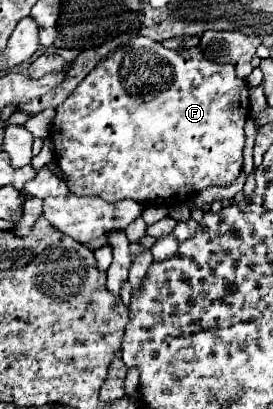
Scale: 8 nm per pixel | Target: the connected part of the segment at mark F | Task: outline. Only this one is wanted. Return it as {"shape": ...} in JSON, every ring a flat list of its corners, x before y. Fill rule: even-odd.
{"shape":[[134,35,126,45,120,45,114,55,108,53,88,75,86,79,74,89,74,93,56,109,54,123,50,127,50,139,54,143,54,157,58,167,68,175,66,183,72,193,84,195,84,197,102,197,108,199,110,203,130,197,138,203,144,205,164,205,164,207,176,207,186,203,186,199,194,197,198,191,212,187,212,185,230,185,236,181,236,177,242,173,242,149,244,149,244,123,250,115,250,99,248,99,248,83,246,79,240,79,236,75,236,67,230,63,212,63,204,59,204,53,200,47,190,47,182,51,172,51,166,49,162,43]]}

